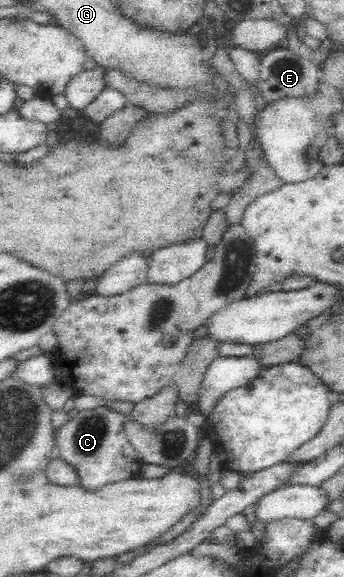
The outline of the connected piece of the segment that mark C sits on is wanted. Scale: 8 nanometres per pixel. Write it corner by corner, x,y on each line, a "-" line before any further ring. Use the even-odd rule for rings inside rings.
103,404
95,409
78,411
74,418
63,424
54,435
59,447
59,458
67,461
78,472
81,487
99,489
115,481
137,477
141,464
137,449
125,432
130,414
115,411

